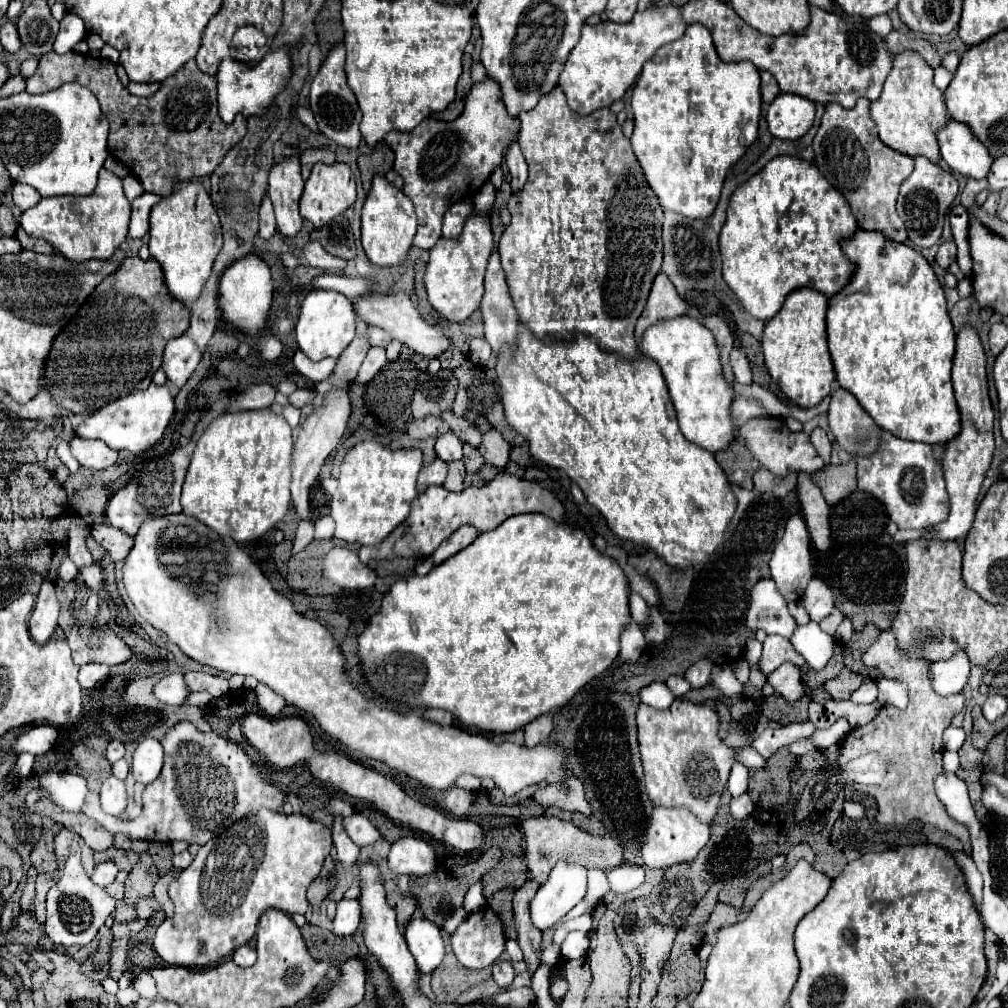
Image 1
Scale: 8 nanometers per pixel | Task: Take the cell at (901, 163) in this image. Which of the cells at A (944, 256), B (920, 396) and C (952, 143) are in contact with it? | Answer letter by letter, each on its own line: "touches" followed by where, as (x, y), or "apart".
A: apart
B: touches (881, 234)
C: apart

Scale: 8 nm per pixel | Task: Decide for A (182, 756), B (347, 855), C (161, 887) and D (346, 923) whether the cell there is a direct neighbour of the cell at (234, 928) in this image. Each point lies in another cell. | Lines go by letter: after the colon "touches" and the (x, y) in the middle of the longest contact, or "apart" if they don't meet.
A: touches (241, 819)
B: touches (331, 836)
C: touches (169, 895)
D: apart

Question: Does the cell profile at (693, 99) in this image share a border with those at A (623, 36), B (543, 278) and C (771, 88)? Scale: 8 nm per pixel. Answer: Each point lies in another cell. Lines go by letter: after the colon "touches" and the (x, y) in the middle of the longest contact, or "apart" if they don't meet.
A: touches (655, 52)
B: touches (645, 175)
C: touches (760, 88)

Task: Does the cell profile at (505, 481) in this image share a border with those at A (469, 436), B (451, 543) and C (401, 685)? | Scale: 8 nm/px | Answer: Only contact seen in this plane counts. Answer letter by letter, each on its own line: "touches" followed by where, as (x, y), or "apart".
A: apart
B: touches (454, 532)
C: touches (520, 514)

